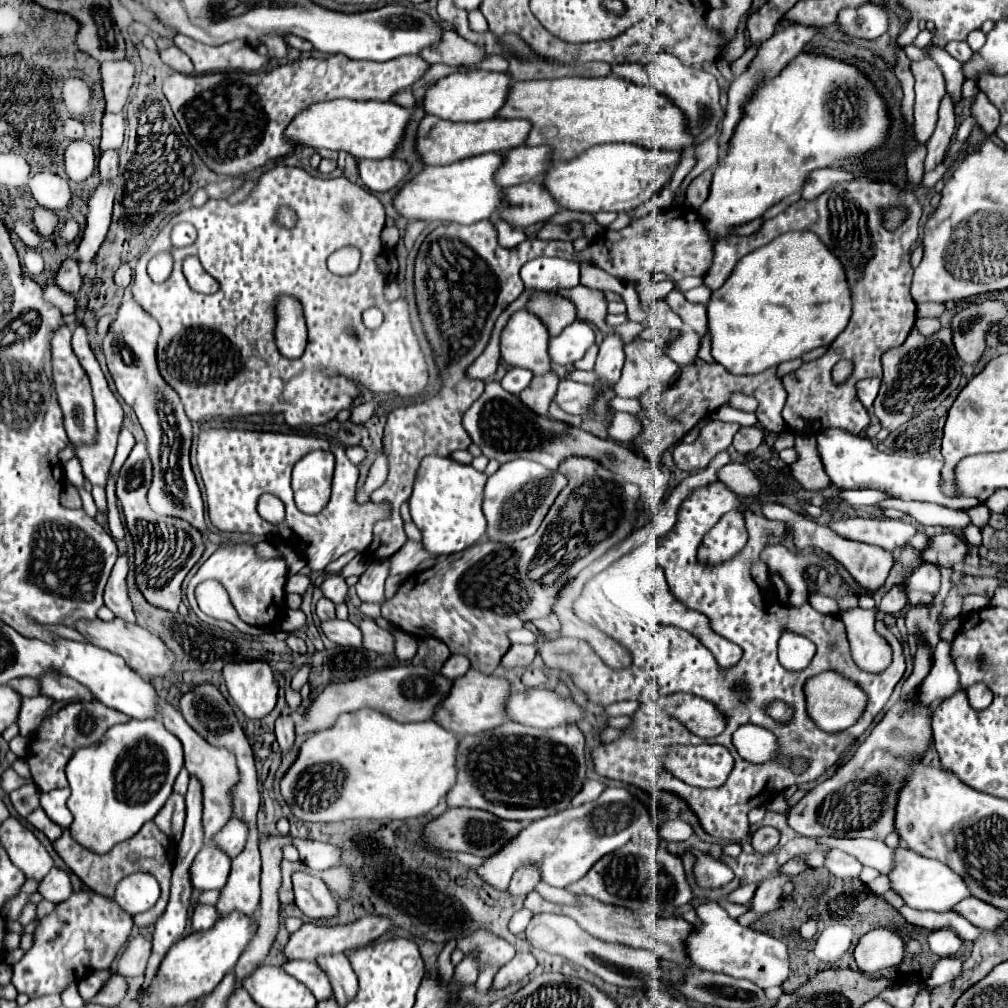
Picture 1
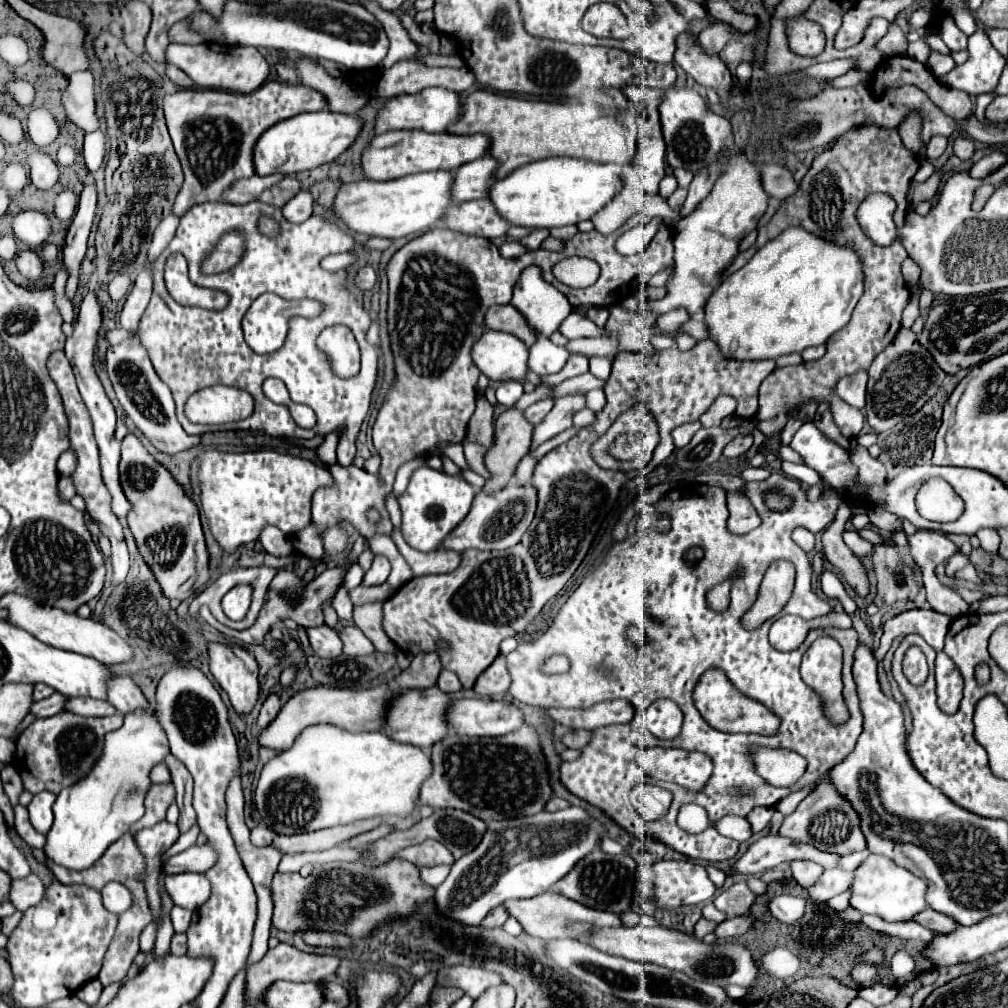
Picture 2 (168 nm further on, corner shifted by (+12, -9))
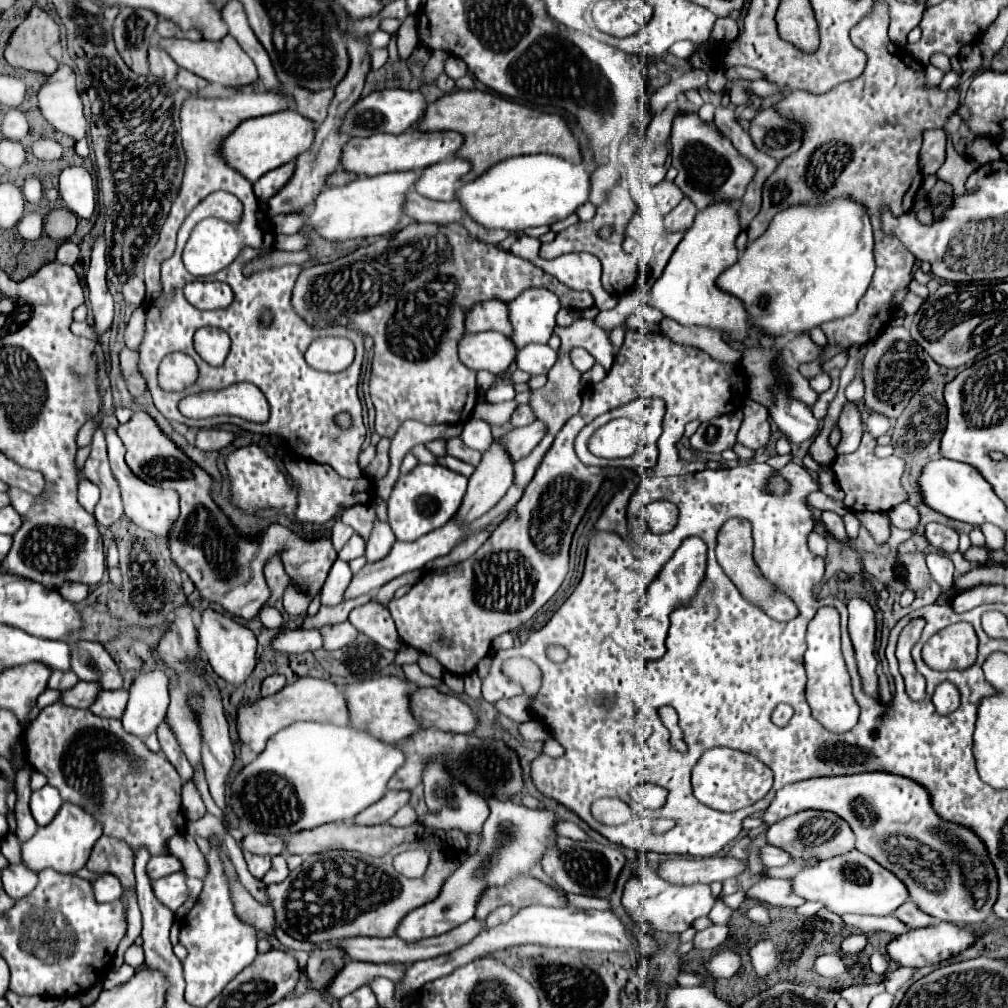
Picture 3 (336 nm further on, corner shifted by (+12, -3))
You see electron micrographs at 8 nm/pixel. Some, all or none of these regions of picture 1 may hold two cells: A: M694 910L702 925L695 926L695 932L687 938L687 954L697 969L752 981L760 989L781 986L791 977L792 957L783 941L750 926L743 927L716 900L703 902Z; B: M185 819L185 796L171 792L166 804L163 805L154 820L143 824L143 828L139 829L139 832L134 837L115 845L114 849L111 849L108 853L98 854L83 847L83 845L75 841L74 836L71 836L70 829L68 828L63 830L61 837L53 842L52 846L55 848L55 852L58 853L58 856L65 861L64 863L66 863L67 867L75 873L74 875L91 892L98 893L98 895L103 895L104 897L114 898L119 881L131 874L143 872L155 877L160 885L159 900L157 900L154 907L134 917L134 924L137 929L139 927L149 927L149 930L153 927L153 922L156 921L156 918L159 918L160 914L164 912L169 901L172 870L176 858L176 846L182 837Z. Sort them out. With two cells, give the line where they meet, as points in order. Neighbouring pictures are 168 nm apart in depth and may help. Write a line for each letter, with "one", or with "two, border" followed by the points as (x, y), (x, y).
A: one
B: two, border (154, 819), (154, 822), (177, 842)

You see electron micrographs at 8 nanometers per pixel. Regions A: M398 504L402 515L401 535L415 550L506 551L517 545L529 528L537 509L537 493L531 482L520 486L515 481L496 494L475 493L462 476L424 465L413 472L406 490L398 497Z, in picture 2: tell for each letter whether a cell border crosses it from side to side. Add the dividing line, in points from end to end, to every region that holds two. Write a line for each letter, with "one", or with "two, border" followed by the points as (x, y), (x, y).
A: two, border (476, 493), (466, 515), (439, 543), (440, 549)

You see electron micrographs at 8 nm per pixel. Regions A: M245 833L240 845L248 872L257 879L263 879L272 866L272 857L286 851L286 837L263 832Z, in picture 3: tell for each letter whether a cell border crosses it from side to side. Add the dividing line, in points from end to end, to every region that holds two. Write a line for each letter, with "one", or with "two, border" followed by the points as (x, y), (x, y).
A: two, border (243, 851), (247, 850), (272, 856)

